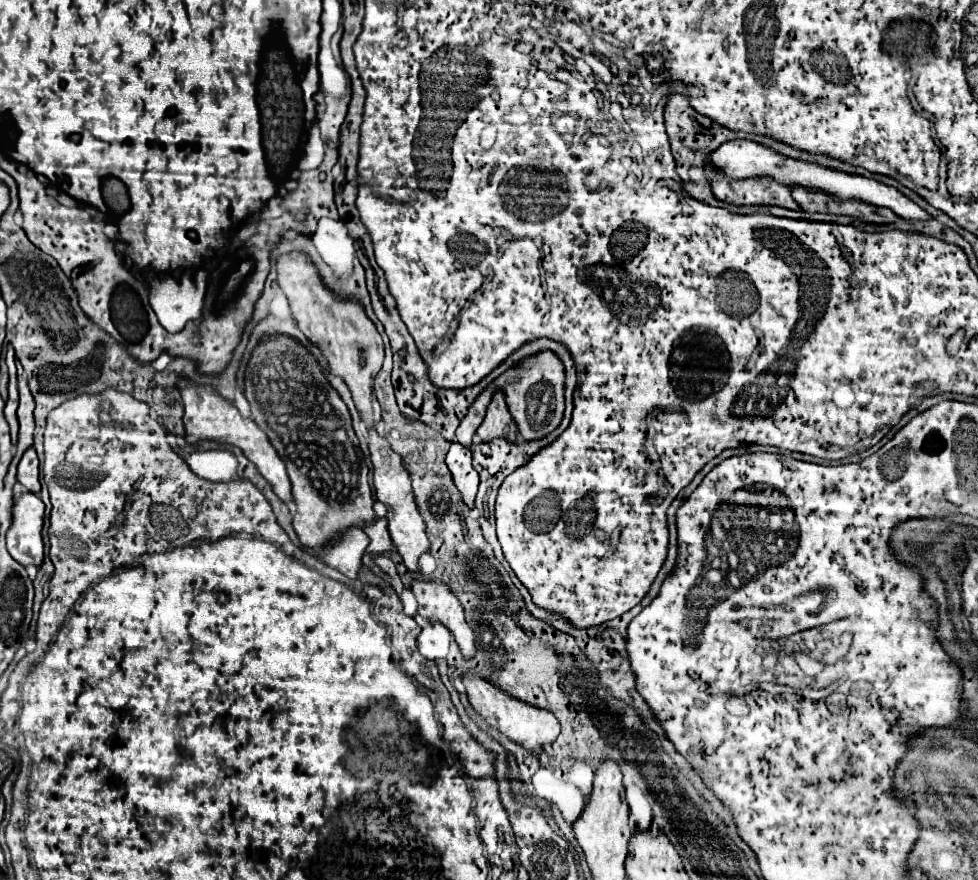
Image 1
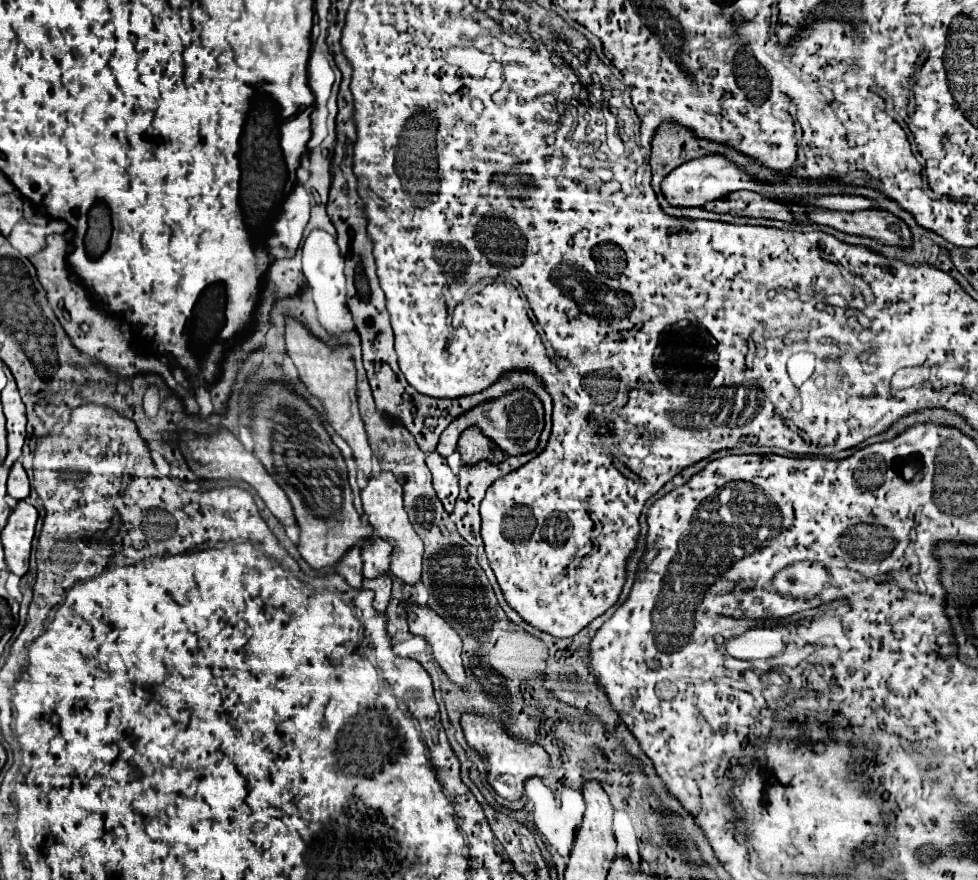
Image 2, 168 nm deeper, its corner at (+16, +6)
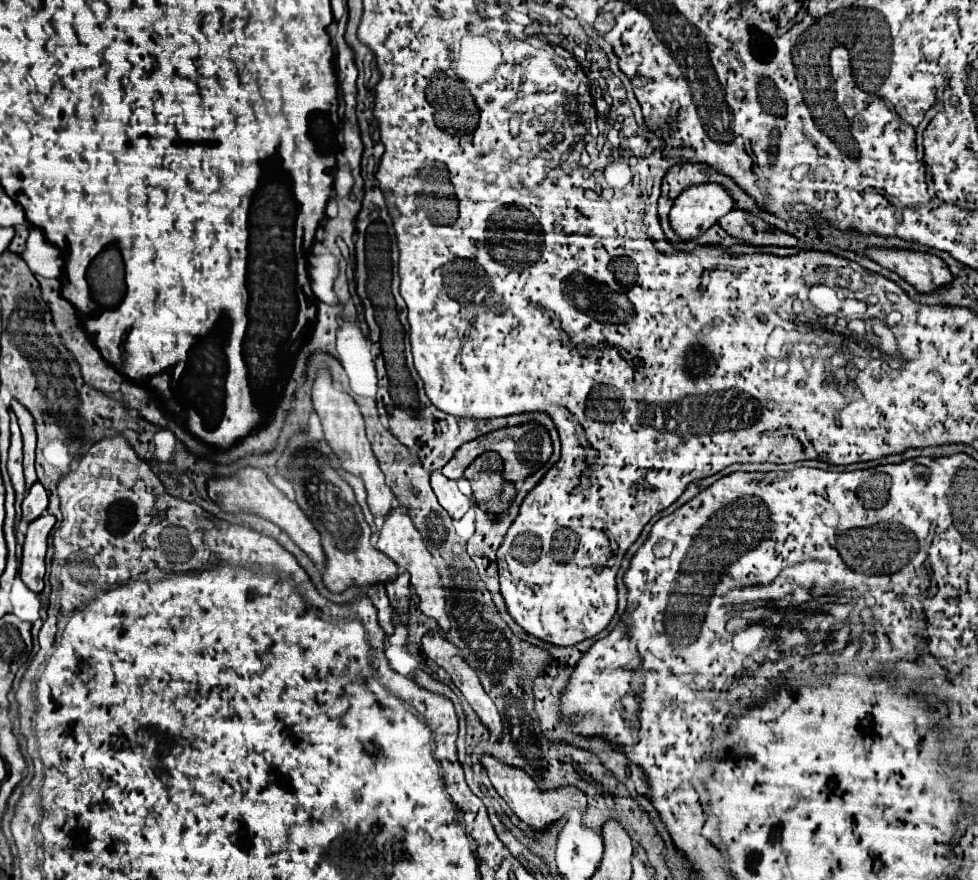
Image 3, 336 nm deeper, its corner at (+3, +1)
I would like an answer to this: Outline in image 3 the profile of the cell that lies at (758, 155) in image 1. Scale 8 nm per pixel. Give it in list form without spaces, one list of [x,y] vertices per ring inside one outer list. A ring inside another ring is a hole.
[[[697,185],[697,189],[687,189],[677,197],[669,213],[669,223],[679,241],[693,241],[731,209],[733,201],[729,201],[729,193],[721,185]]]

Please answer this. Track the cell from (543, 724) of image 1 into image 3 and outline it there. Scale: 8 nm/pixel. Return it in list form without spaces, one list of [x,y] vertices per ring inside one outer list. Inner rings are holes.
[[[491,755],[483,757],[483,767],[487,769],[489,779],[491,779],[495,791],[501,795],[501,799],[505,799],[505,803],[511,807],[511,811],[527,827],[531,827],[535,833],[543,833],[545,829],[549,829],[555,821],[559,821],[571,809],[579,809],[581,813],[587,809],[587,799],[579,789],[567,787],[567,789],[555,789],[555,791],[549,791],[549,793],[541,793],[541,789],[537,789],[537,785],[533,783],[533,779],[529,775],[521,773],[521,769],[501,765],[501,761],[497,761]]]

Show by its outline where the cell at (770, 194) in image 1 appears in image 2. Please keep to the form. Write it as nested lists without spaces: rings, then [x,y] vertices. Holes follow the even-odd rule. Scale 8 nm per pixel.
[[[748,190],[730,192],[726,198],[704,204],[704,208],[712,212],[730,212],[738,216],[756,216],[756,218],[762,216],[762,218],[774,218],[774,220],[784,220],[784,222],[794,220],[792,210],[784,202],[770,200],[766,196],[760,196]]]

